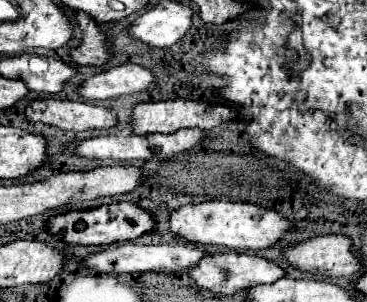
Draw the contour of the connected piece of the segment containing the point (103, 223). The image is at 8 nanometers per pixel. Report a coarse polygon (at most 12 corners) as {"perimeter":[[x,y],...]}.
{"perimeter":[[134,203],[48,221],[68,245],[110,245],[156,231]]}

